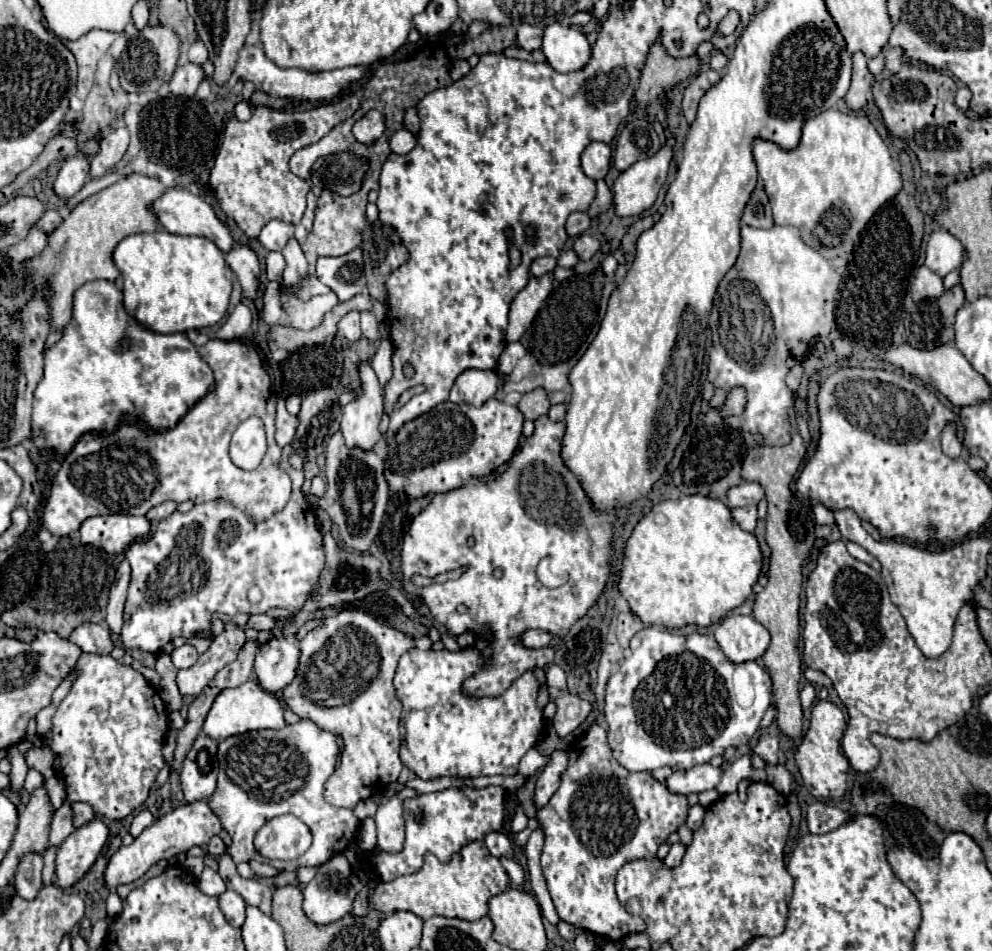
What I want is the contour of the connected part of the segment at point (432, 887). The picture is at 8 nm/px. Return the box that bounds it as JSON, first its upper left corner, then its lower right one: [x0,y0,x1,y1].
[370,840,508,920]

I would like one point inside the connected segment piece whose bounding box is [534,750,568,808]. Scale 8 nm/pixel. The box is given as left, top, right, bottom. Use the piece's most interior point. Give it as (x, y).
(547, 784)

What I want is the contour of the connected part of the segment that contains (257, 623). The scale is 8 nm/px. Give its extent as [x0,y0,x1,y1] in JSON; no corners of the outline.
[240,614,288,630]

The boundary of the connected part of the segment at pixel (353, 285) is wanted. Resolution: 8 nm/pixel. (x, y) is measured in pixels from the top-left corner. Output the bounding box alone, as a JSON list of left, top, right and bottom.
[316,248,366,302]

